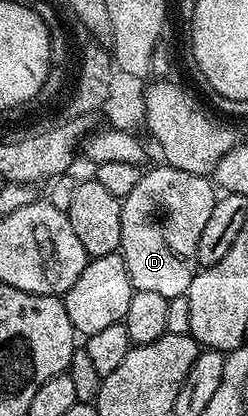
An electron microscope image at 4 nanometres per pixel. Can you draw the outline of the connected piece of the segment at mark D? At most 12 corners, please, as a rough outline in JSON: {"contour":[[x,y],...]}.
{"contour":[[143,171],[122,200],[136,290],[186,295],[214,209],[207,177]]}

